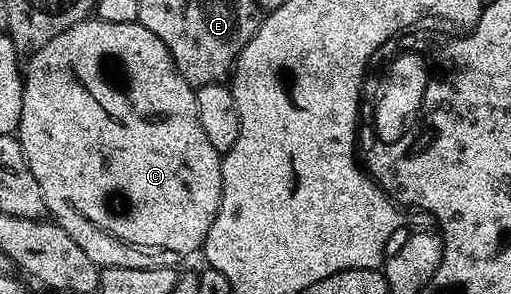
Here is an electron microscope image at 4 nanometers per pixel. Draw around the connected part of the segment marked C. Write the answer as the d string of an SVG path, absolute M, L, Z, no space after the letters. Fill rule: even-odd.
M88 18L55 38L49 38L45 46L34 49L30 55L31 61L25 64L17 139L29 162L29 170L33 170L33 178L37 178L37 186L41 186L41 198L45 198L50 219L63 227L69 238L73 238L73 242L77 242L77 246L89 254L94 264L105 268L175 268L186 256L194 252L196 255L202 249L209 226L213 226L213 218L221 206L223 161L220 152L213 150L205 129L201 127L195 88L177 70L165 42L161 42L153 30L138 22L130 24Z

